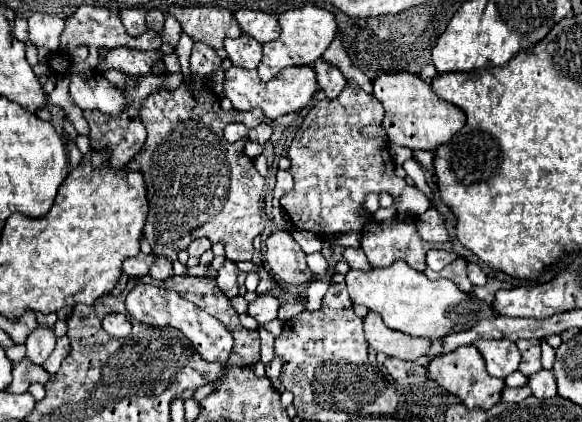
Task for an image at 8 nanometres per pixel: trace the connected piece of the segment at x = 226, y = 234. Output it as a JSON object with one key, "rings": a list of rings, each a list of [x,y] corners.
{"rings":[[[203,43],[193,45],[191,53],[191,85],[179,87],[175,91],[161,89],[145,97],[139,109],[139,119],[147,129],[147,141],[137,157],[133,157],[125,171],[139,171],[145,179],[149,215],[143,227],[145,239],[151,243],[153,253],[167,257],[171,261],[177,259],[177,253],[187,249],[193,239],[207,237],[211,243],[225,245],[225,257],[231,261],[251,261],[253,255],[253,239],[265,229],[265,219],[261,217],[261,191],[263,177],[255,169],[253,161],[241,153],[247,139],[227,143],[223,139],[223,129],[227,123],[245,123],[249,129],[257,127],[263,121],[261,111],[223,111],[217,95],[211,89],[203,87],[207,77],[219,69],[221,59],[211,47]]]}

